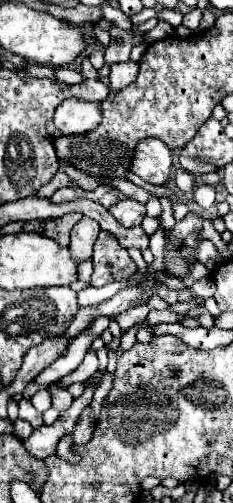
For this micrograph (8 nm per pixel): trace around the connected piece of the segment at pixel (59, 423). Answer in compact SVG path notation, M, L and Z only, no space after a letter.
M93 387L85 389L83 395L73 401L73 405L69 407L69 411L67 411L61 419L57 419L53 425L41 425L39 429L35 429L35 431L31 433L31 437L23 441L25 449L27 449L33 457L37 457L37 459L45 459L45 457L53 455L59 439L73 429L73 425L75 425L77 417L81 415L83 407L91 403L93 391L95 391Z

